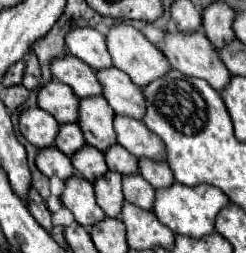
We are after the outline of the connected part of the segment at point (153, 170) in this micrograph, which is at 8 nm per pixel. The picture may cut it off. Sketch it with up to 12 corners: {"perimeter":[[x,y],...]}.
{"perimeter":[[140,158],[140,174],[156,190],[170,188],[168,162]]}

